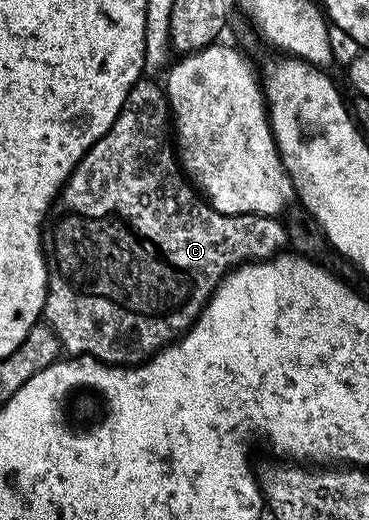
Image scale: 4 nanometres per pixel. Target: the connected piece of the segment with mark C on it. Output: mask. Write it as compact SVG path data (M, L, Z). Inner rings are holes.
M143 77L132 85L116 121L112 121L104 137L95 141L88 149L86 156L74 166L74 172L59 191L54 206L50 208L49 218L44 224L42 250L46 257L46 300L42 319L46 326L51 327L56 333L59 348L70 357L90 355L100 363L111 365L145 363L154 352L161 351L166 344L185 335L186 330L194 324L198 314L214 294L214 288L218 286L222 276L231 270L230 239L246 239L249 235L259 235L262 239L280 239L280 241L286 239L286 228L277 218L221 215L191 186L187 176L180 170L180 164L176 158L176 147L171 142L172 116L166 101L166 92L159 84L157 87L154 82L153 78Z

